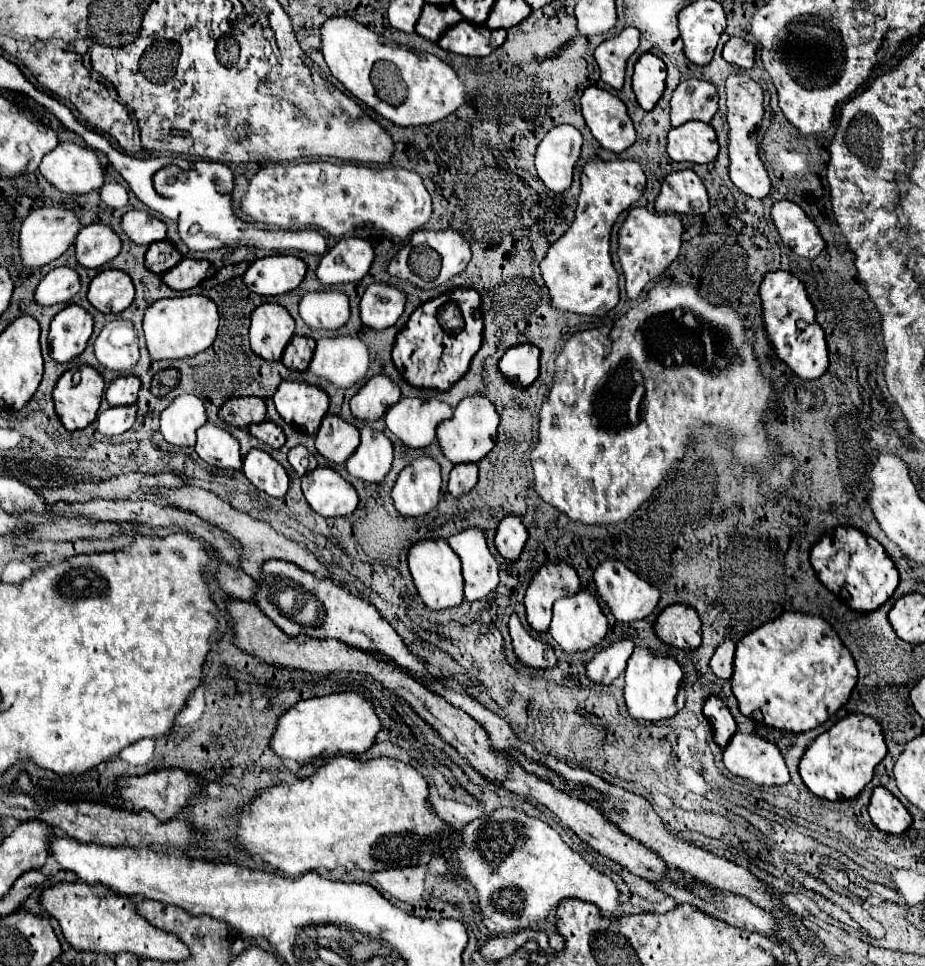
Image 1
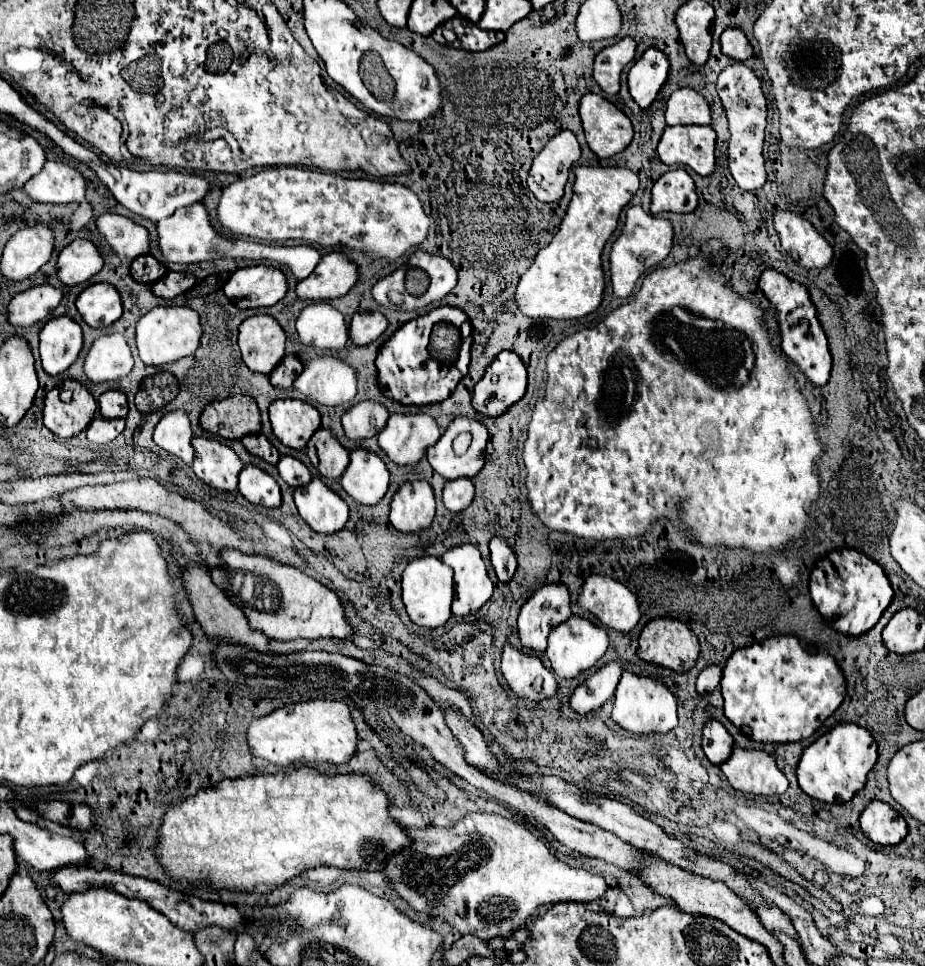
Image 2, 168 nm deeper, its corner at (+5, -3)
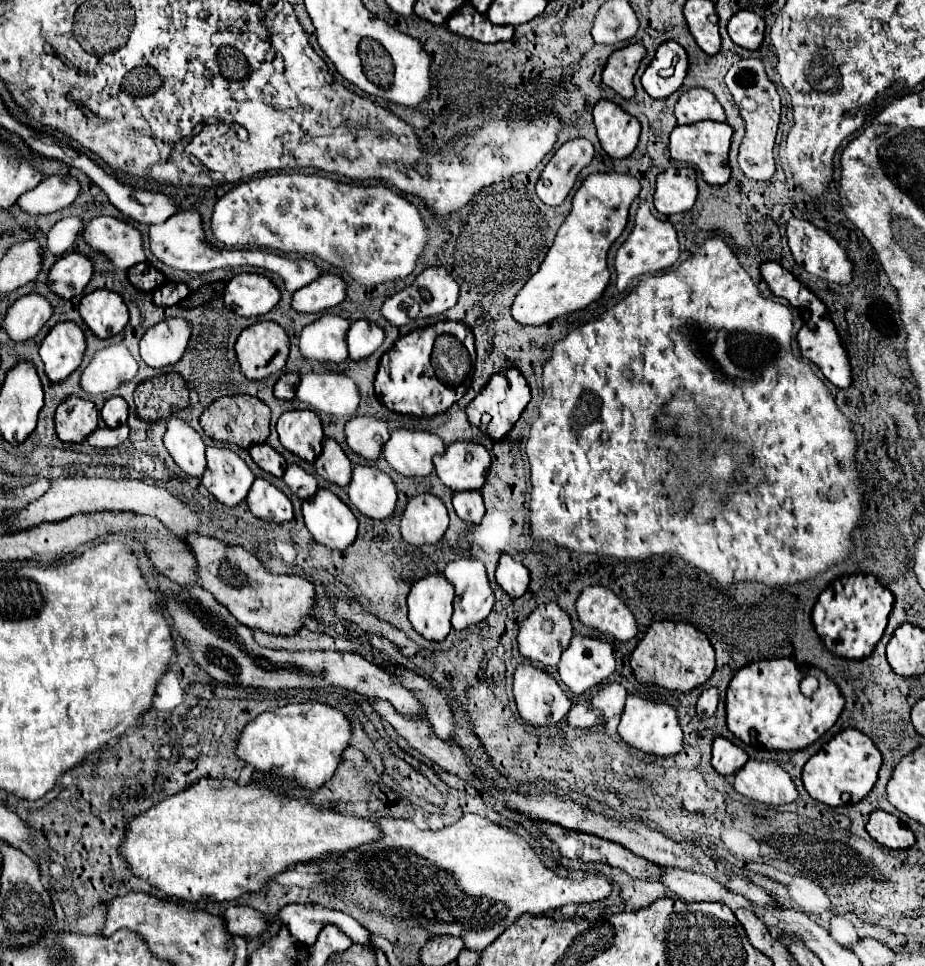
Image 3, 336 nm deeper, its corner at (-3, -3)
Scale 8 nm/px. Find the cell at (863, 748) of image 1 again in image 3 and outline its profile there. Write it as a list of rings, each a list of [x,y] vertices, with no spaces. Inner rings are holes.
[[[847,728],[845,732],[839,732],[829,744],[825,744],[821,752],[807,760],[803,768],[803,784],[811,798],[827,806],[839,806],[843,792],[851,794],[851,802],[859,802],[871,792],[873,784],[877,782],[879,768],[881,752],[873,744],[873,740],[855,728]]]

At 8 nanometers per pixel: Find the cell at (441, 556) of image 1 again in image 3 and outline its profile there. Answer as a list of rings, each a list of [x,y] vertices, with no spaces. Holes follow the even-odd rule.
[[[443,574],[419,578],[409,592],[409,622],[427,640],[443,640],[451,632],[453,584]]]

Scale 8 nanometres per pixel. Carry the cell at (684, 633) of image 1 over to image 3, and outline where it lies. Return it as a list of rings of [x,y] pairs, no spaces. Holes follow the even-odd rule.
[[[663,620],[649,626],[647,634],[631,654],[631,668],[641,682],[653,682],[669,690],[687,692],[707,682],[715,670],[715,650],[707,636],[697,628]]]

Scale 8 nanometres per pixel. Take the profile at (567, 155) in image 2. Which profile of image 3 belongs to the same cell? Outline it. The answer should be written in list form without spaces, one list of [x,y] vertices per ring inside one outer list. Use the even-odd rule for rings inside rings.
[[[573,138],[559,146],[537,180],[537,196],[549,204],[559,206],[571,192],[577,174],[591,162],[593,144],[585,138]]]

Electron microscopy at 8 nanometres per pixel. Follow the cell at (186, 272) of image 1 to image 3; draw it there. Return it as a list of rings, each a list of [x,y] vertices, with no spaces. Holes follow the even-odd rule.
[[[167,282],[163,286],[159,286],[155,292],[153,292],[153,302],[157,306],[175,306],[179,304],[187,294],[189,294],[189,286],[183,284],[183,282]]]

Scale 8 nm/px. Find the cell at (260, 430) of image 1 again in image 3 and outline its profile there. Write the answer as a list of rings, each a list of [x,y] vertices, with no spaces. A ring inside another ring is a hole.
[[[263,442],[263,444],[253,444],[253,446],[249,448],[249,454],[251,454],[253,462],[255,462],[259,468],[271,472],[273,476],[283,476],[287,462],[285,462],[285,458],[283,458],[273,446],[269,446],[267,442]]]

